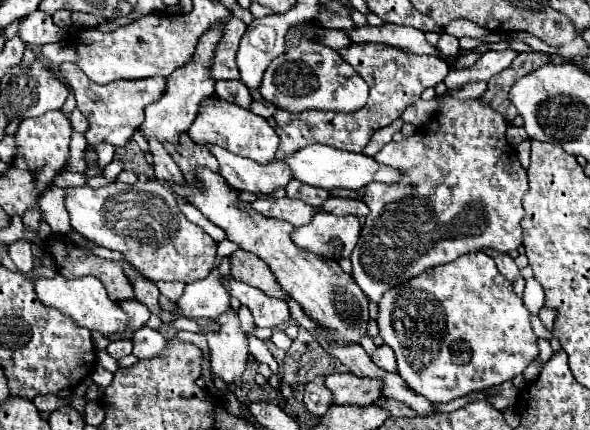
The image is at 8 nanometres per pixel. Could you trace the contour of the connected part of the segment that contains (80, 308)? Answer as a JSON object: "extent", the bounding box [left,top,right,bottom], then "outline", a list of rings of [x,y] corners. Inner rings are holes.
{"extent":[34,274,128,336],"outline":[[[56,274],[52,278],[34,276],[34,288],[36,288],[38,300],[44,306],[52,306],[60,310],[62,314],[70,316],[78,326],[86,326],[88,330],[98,330],[110,336],[114,332],[122,332],[128,324],[128,316],[122,312],[118,302],[110,300],[106,294],[106,288],[92,276],[84,276],[76,280],[66,280],[62,274]]]}

